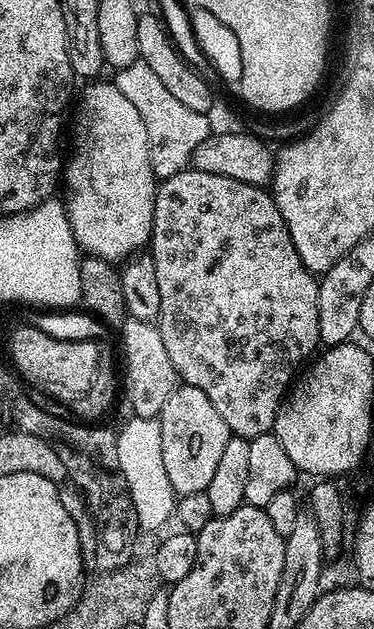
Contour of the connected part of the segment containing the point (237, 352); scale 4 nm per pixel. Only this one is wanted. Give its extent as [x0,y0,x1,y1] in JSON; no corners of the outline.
[149,174,320,440]

